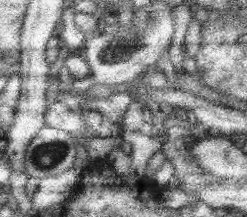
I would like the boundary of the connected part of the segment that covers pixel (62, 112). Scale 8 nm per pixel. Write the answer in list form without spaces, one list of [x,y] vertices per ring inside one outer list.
[[[55,102],[55,104],[49,104],[49,110],[45,114],[45,122],[51,126],[51,128],[57,128],[57,130],[67,130],[71,134],[81,134],[85,138],[97,138],[89,128],[87,128],[87,122],[83,118],[83,114],[79,110],[71,112],[67,104],[63,102]]]

